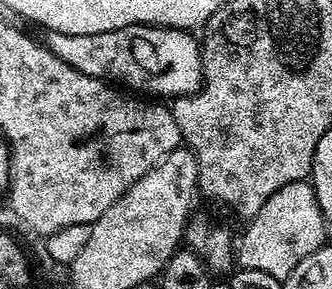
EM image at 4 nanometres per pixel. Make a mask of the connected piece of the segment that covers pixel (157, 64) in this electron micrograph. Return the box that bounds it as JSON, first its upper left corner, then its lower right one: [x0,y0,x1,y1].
[45,25,202,97]

